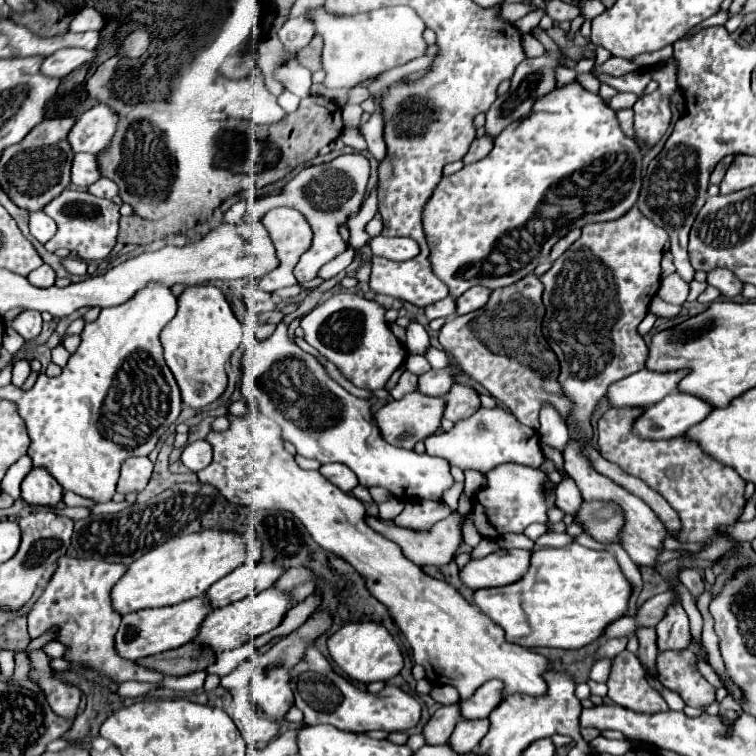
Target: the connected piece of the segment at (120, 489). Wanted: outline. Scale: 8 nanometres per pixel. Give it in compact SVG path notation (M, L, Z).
M129 457L125 461L125 465L121 467L121 477L117 483L117 493L127 495L127 493L141 493L153 473L153 463L149 461L149 457Z

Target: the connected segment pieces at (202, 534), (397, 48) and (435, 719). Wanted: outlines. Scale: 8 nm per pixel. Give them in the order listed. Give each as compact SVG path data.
M253 529L247 535L199 531L165 541L127 567L125 575L111 589L111 607L119 615L125 615L139 609L167 607L193 597L203 597L215 581L249 561L247 547L251 545L251 541L257 541L257 551L253 551L253 559L257 561L261 557L261 543L255 537Z
M313 7L305 13L315 25L315 33L323 37L323 71L327 89L349 89L355 87L387 69L403 65L415 57L421 57L427 49L423 41L425 23L409 7L385 7L369 11L367 15L333 15L321 7Z
M457 703L447 705L447 707L439 707L423 727L425 743L427 745L443 745L443 743L447 743L447 739L453 733L457 721L459 721Z

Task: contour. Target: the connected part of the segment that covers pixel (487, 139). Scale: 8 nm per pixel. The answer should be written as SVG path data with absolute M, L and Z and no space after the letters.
M491 135L477 137L477 139L471 143L471 147L469 147L467 155L463 157L463 163L467 165L467 163L473 163L473 161L483 159L483 157L491 151L491 147L493 147L493 137L491 137Z

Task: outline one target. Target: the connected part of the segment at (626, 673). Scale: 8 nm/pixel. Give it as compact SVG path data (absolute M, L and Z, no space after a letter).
M627 649L613 659L607 687L607 697L621 707L629 707L641 713L657 713L669 709L663 697L653 687L649 687L639 659Z

